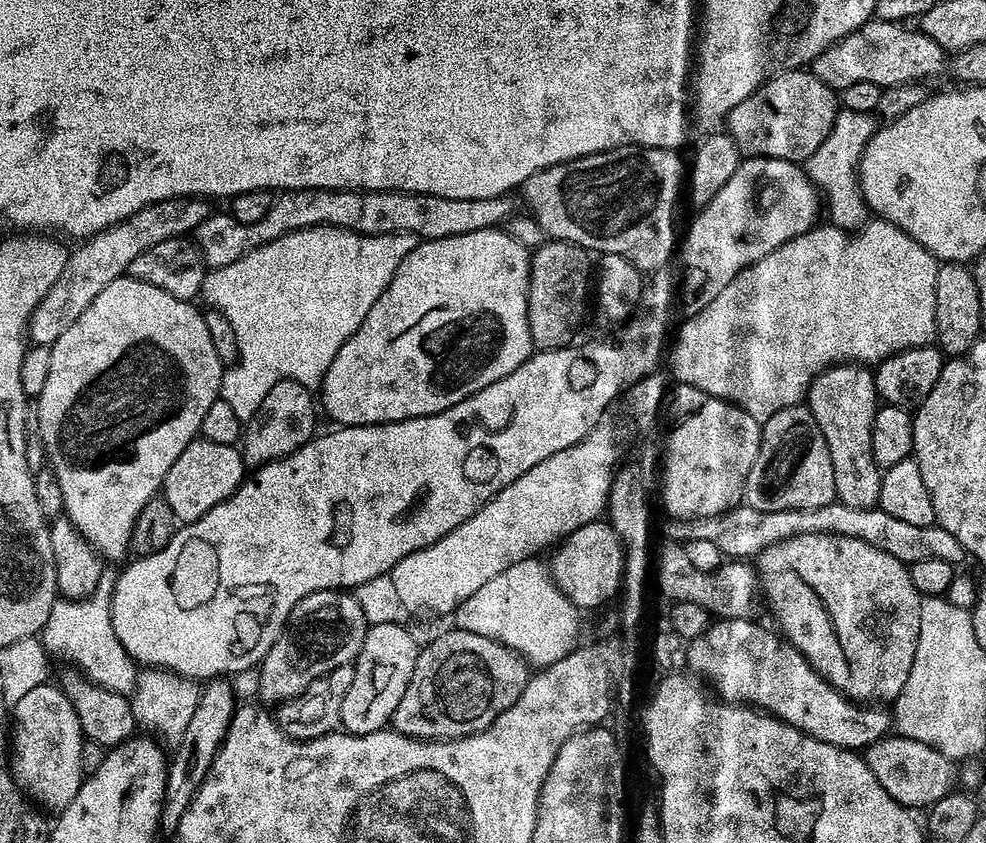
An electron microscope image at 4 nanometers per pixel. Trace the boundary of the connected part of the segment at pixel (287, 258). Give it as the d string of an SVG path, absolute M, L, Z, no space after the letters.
M319 224L313 228L302 228L297 232L290 232L280 238L274 238L274 242L266 242L262 246L250 250L250 254L238 258L238 262L230 262L230 266L211 269L204 278L202 300L205 300L205 305L208 308L217 308L224 315L226 322L230 322L230 330L236 339L238 362L233 363L230 368L231 379L232 376L236 379L232 384L231 399L236 402L252 399L252 401L255 401L257 399L258 392L255 392L252 388L247 388L240 381L247 378L248 372L252 376L260 375L264 379L263 387L265 389L273 388L279 380L296 380L299 384L306 385L310 390L315 389L315 384L317 387L323 381L324 371L330 366L334 354L356 333L358 326L362 326L366 314L370 314L370 306L374 306L374 302L378 302L378 298L394 278L398 266L412 253L417 243L418 237L409 232L387 232L381 236L363 236L361 232L351 232L345 228L335 228L329 224Z

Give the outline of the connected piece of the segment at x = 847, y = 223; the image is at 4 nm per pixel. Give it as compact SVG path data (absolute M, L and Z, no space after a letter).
M841 107L834 118L834 126L830 126L830 134L826 134L822 146L818 146L818 150L814 150L806 161L808 178L820 193L826 205L826 216L832 219L829 221L835 227L855 230L863 228L870 219L869 206L860 192L858 169L862 154L877 127L878 120L873 113Z

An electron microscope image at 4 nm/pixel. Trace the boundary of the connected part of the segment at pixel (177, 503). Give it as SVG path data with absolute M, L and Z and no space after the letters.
M203 438L191 440L178 454L178 458L164 478L162 499L168 503L177 521L197 520L222 500L227 500L231 492L246 475L246 465L239 447L230 444L210 442Z

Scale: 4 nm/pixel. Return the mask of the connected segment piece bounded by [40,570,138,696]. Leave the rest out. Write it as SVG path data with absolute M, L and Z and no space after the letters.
M103 571L95 595L83 600L58 598L41 628L40 641L47 653L54 656L62 654L76 664L76 668L93 684L128 696L134 691L138 666L132 656L126 654L124 647L118 642L117 635L114 634L111 595L116 578L115 571Z

